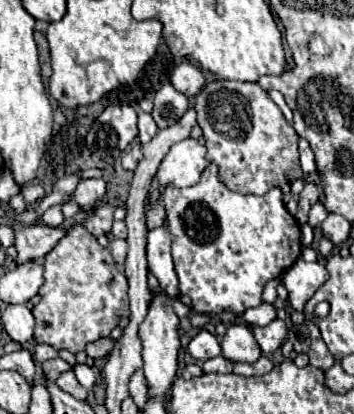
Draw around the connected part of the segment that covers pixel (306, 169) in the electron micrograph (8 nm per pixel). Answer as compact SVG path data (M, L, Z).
M302 138L298 146L300 146L300 166L302 166L302 172L304 172L304 174L312 174L312 172L316 172L314 152L310 150L310 144Z

